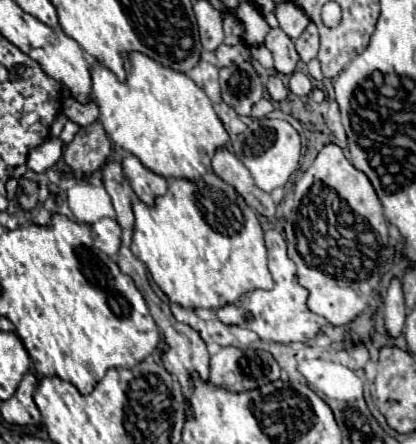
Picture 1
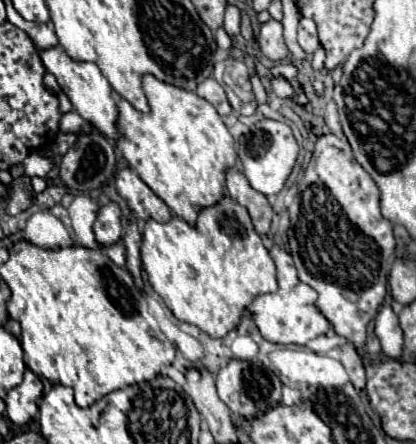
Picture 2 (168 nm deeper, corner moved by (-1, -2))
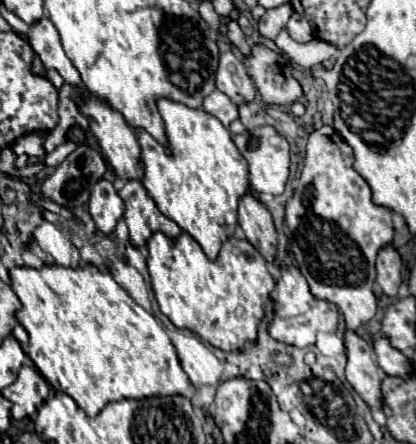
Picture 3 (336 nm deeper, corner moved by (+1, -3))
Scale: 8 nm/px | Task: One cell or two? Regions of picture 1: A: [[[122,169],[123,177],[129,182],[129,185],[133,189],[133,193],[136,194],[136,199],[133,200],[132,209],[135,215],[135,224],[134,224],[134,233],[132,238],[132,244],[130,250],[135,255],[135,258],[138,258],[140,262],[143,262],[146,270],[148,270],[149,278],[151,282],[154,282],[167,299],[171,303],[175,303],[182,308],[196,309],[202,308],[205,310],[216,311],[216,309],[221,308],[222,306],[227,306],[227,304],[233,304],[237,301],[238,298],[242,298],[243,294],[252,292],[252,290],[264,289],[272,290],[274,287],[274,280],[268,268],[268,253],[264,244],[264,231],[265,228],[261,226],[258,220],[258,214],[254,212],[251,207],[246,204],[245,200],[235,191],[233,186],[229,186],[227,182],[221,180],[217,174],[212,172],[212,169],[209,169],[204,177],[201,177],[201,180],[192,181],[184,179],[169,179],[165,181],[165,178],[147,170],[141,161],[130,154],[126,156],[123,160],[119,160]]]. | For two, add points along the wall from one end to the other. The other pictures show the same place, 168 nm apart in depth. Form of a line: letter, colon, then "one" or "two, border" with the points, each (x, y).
A: two, border (168, 181), (166, 191), (155, 200), (152, 207), (136, 199)

